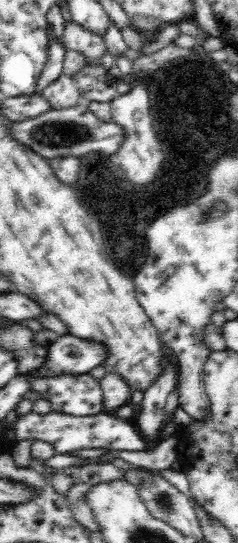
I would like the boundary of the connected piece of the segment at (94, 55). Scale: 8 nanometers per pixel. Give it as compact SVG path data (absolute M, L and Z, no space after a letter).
M74 21L65 23L63 41L67 50L78 50L83 53L87 65L101 65L100 57L107 51L102 37L94 35Z

